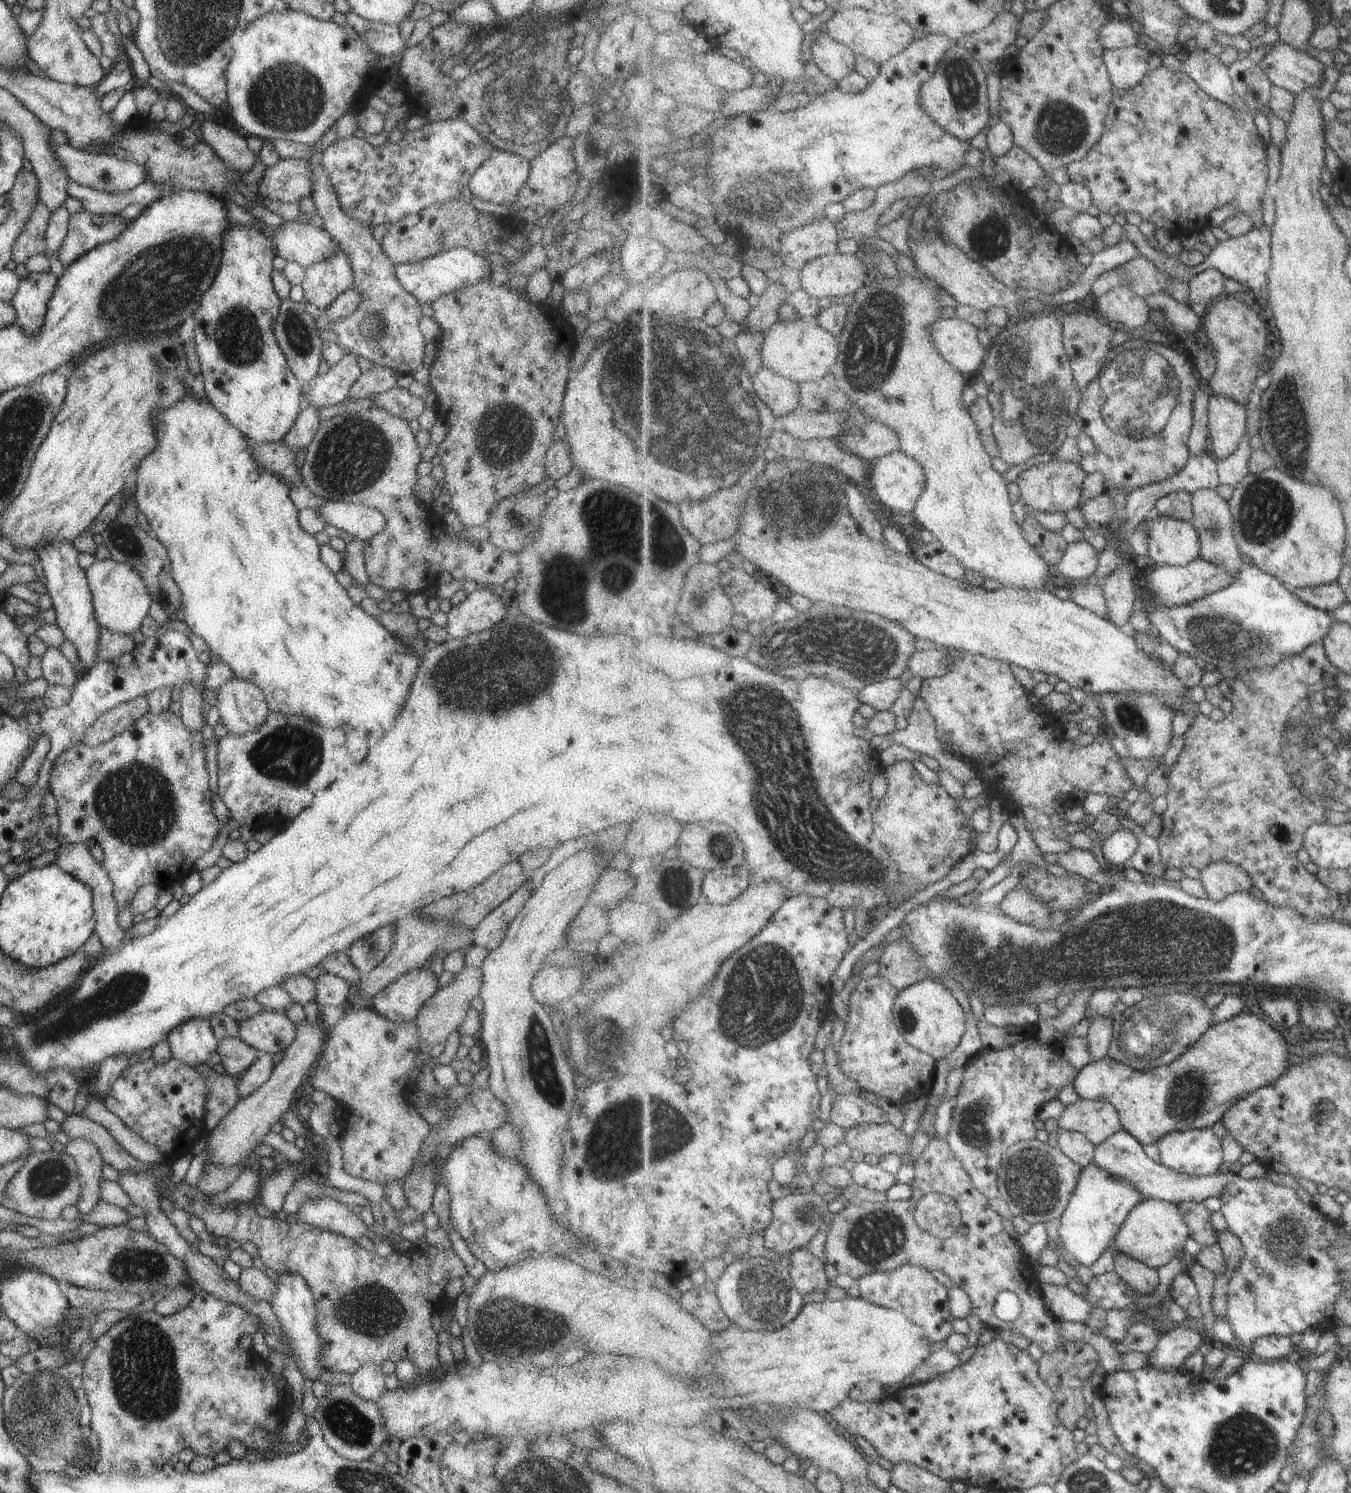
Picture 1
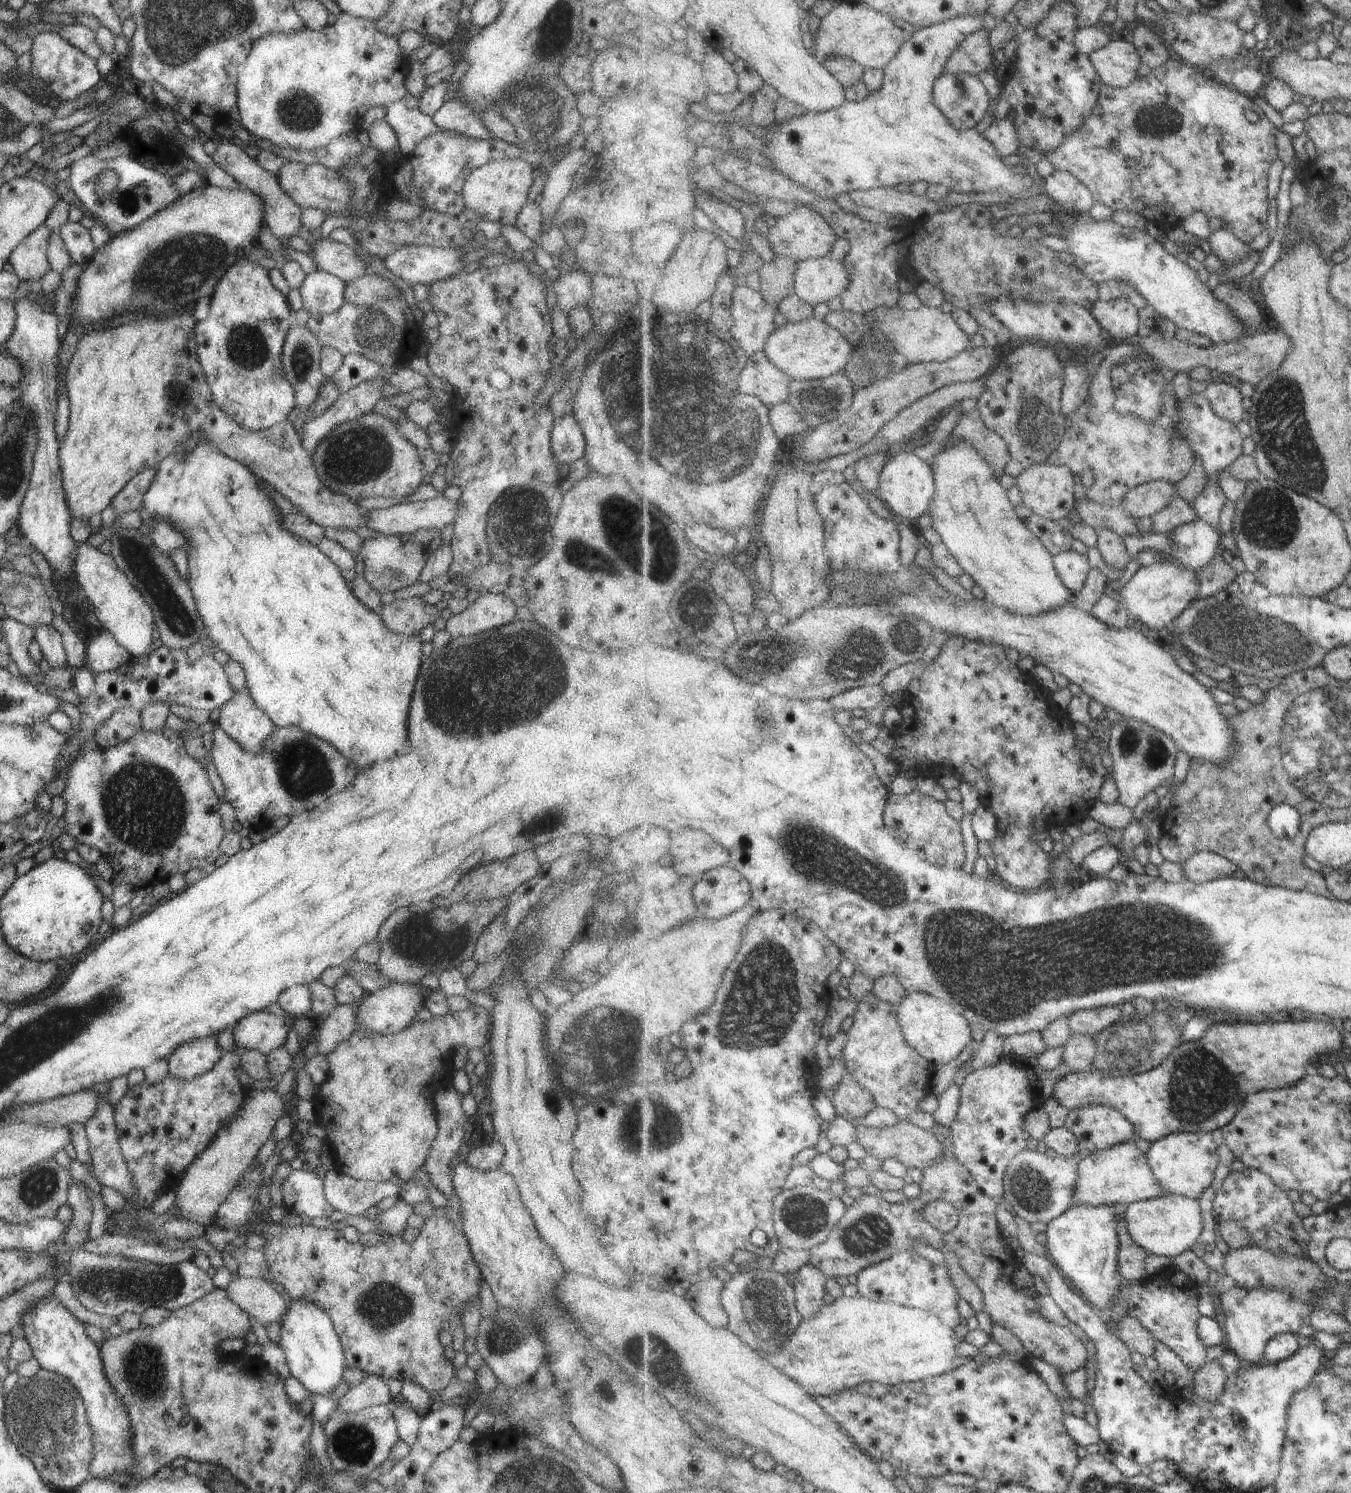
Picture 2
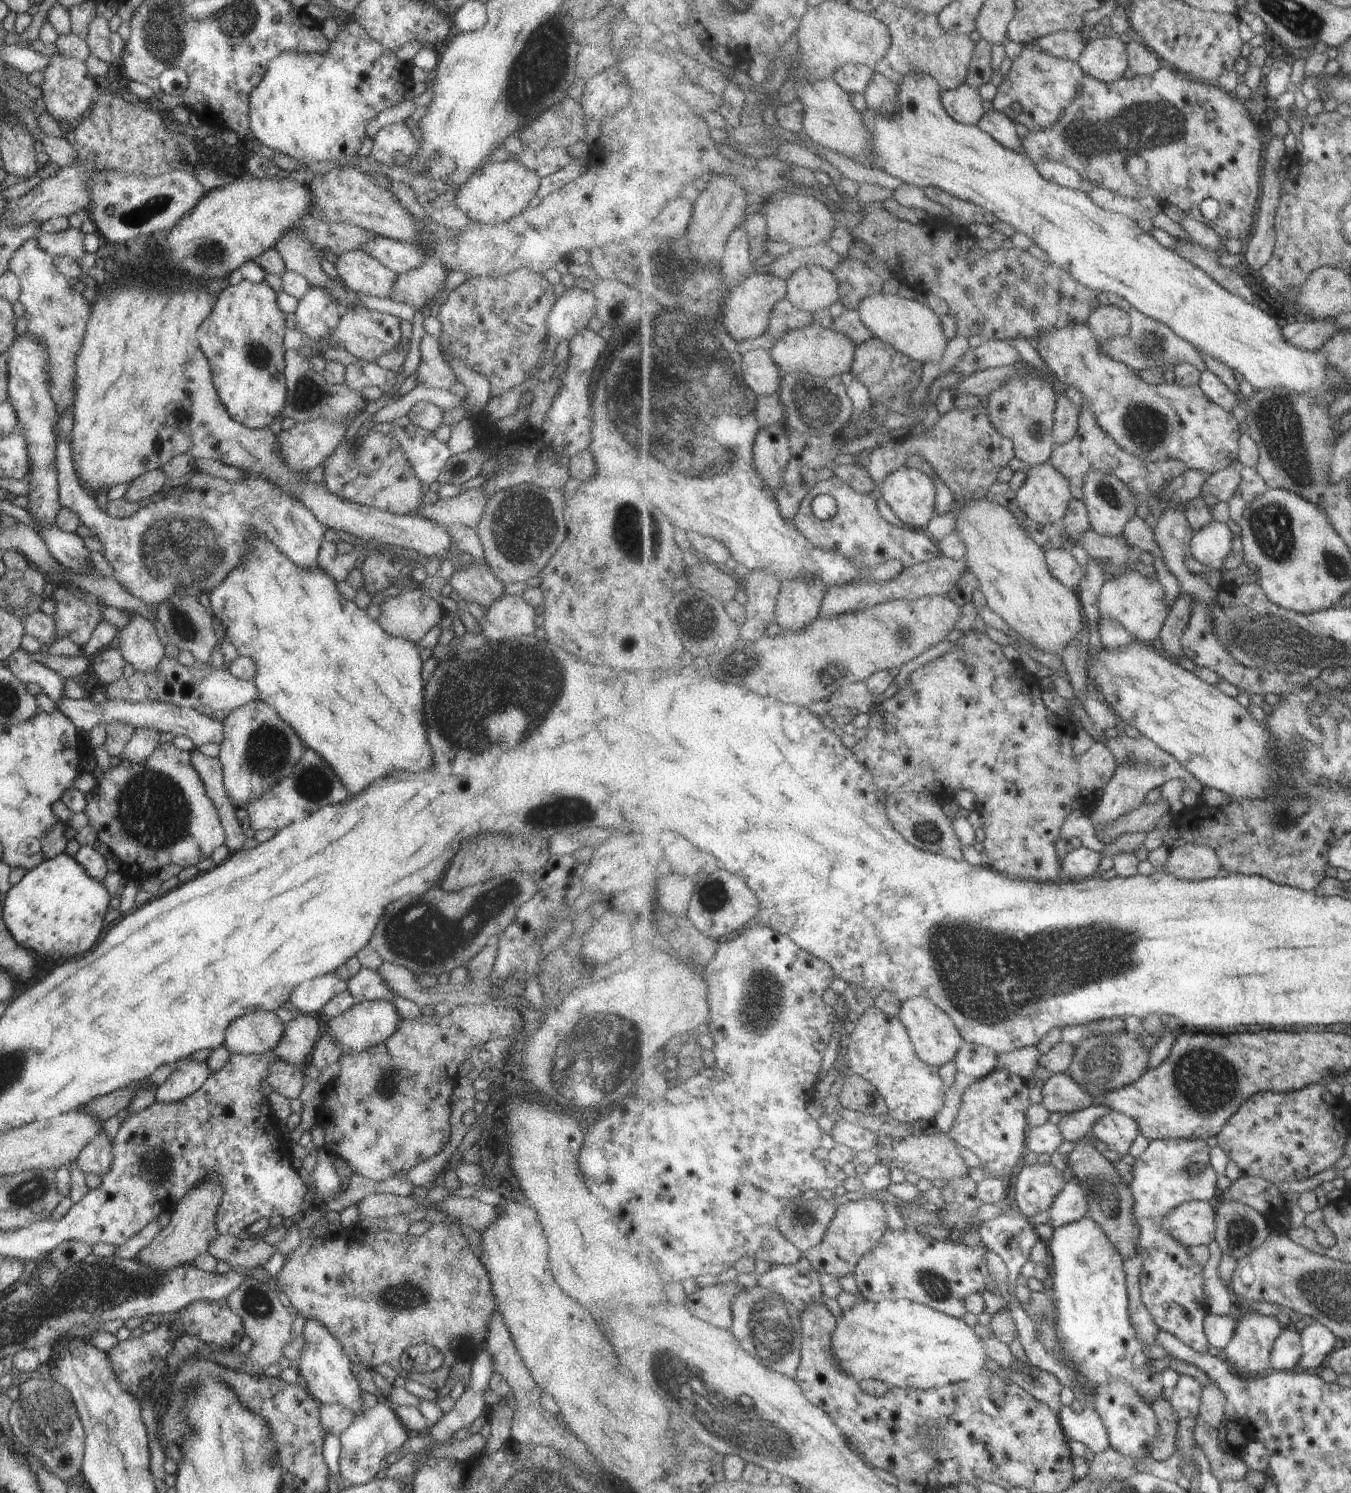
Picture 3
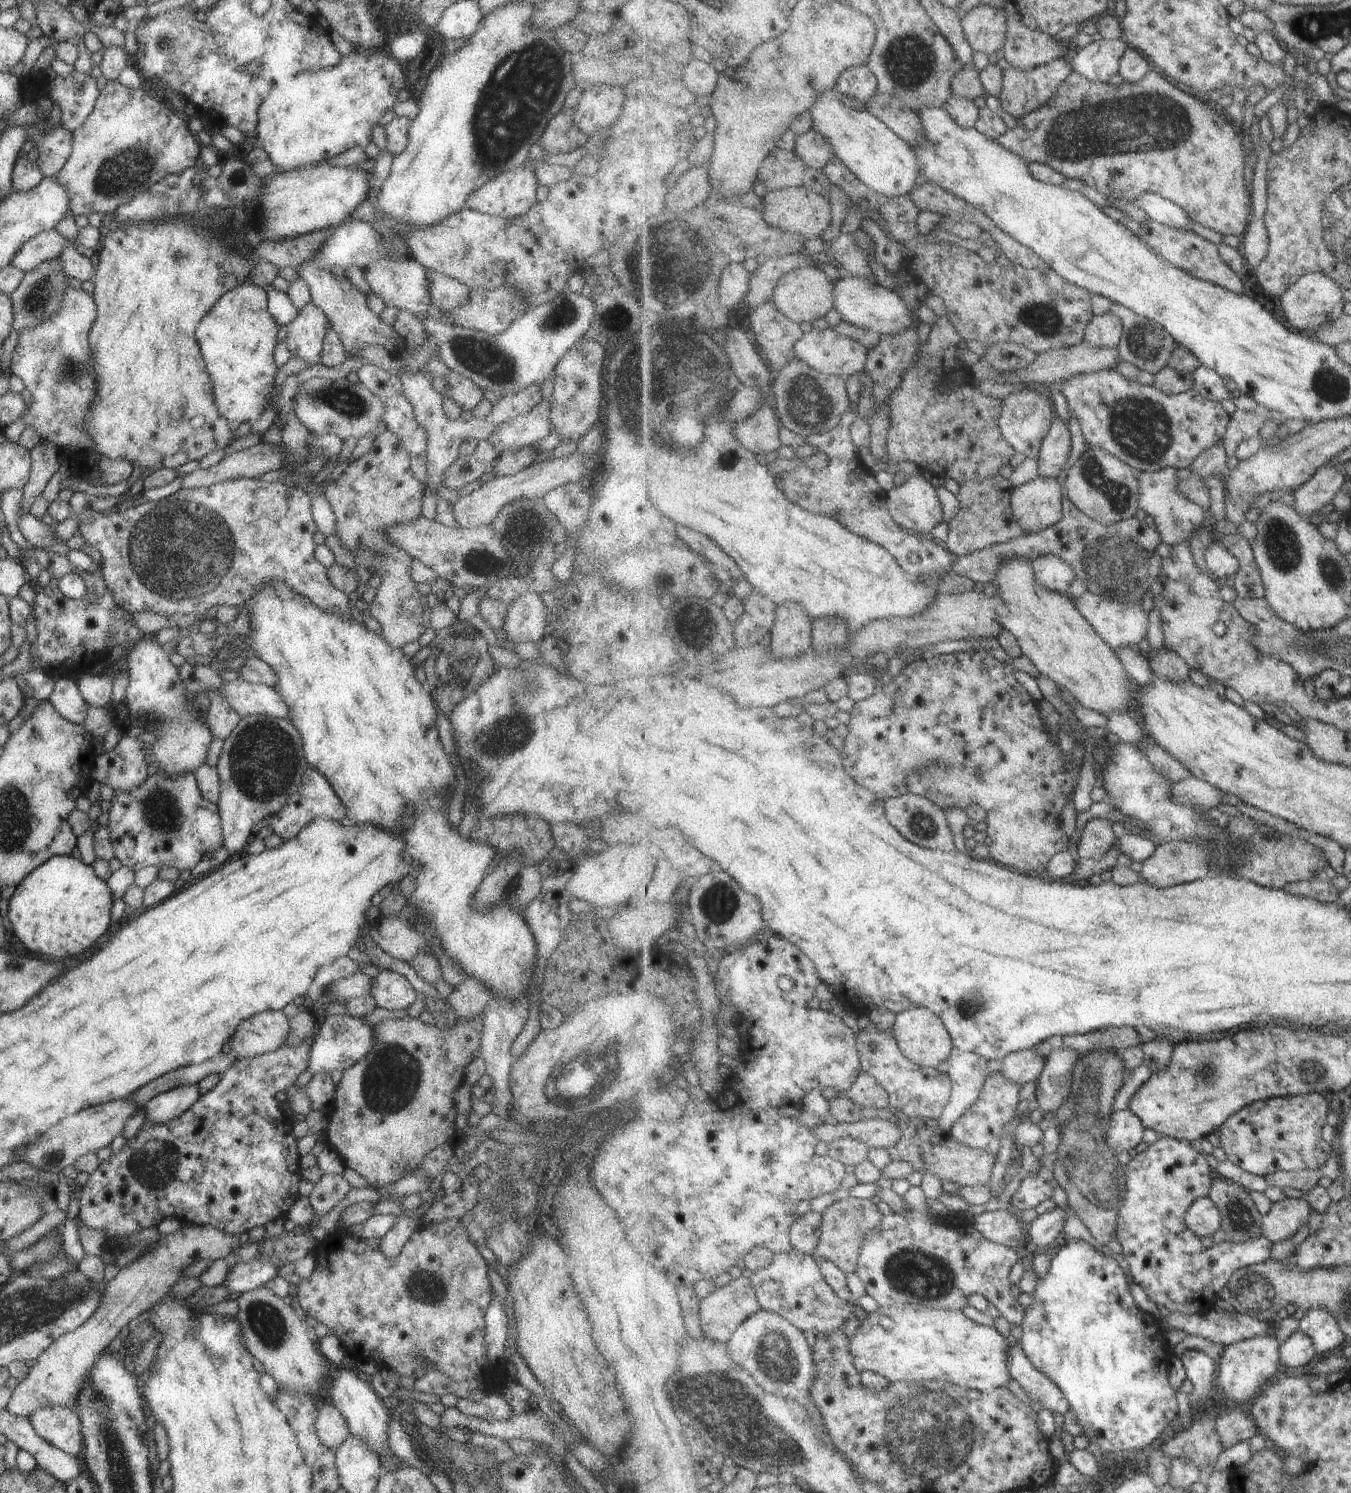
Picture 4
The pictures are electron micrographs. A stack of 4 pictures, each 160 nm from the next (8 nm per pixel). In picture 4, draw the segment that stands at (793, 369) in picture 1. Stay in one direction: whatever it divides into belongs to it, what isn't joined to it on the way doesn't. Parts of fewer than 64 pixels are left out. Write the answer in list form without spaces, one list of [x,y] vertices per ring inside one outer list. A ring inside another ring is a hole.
[[[835,328],[824,330],[813,329],[804,335],[796,344],[796,354],[801,360],[812,364],[814,368],[825,375],[839,377],[853,377],[865,372],[869,363],[870,349],[859,340],[840,334]]]

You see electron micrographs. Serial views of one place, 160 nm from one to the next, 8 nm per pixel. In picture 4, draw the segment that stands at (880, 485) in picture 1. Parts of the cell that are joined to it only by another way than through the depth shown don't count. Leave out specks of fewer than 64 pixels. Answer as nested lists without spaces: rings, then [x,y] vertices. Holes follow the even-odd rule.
[[[922,472],[908,476],[908,480],[888,493],[892,516],[909,531],[930,537],[938,524],[944,522],[944,506],[934,487]]]

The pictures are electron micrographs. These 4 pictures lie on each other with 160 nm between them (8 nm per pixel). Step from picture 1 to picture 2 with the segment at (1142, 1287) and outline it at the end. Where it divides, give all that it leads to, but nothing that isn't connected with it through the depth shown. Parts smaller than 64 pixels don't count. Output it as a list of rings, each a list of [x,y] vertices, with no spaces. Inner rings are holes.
[[[1122,1217],[1120,1220],[1120,1241],[1119,1252],[1120,1272],[1126,1282],[1136,1282],[1136,1280],[1146,1280],[1146,1258],[1150,1256],[1148,1250],[1136,1244],[1136,1240],[1130,1234],[1129,1221]]]

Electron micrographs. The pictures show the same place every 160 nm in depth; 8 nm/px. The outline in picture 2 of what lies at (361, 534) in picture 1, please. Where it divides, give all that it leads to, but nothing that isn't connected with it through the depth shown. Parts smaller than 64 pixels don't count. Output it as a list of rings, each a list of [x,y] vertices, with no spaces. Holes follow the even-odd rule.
[[[438,494],[433,499],[425,501],[409,502],[406,504],[396,504],[386,510],[377,509],[370,511],[370,518],[366,518],[366,527],[381,533],[382,535],[399,535],[404,533],[414,533],[419,528],[442,529],[447,524],[455,521],[457,513],[457,502],[448,500],[442,494]]]

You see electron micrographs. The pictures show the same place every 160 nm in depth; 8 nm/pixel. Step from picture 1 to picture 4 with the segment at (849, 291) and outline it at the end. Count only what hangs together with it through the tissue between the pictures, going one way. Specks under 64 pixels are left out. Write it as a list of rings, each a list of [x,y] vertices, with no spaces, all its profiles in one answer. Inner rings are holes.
[[[818,266],[806,267],[785,274],[780,280],[773,297],[776,306],[790,320],[801,324],[802,322],[816,322],[824,318],[836,307],[835,282],[828,278],[828,274]]]

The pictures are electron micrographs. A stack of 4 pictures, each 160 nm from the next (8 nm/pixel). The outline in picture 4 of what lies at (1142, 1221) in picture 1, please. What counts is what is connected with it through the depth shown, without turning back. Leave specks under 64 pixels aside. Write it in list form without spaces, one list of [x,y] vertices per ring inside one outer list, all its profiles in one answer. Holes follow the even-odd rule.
[[[1211,1196],[1199,1198],[1188,1211],[1188,1226],[1202,1236],[1214,1236],[1223,1229],[1223,1214]]]

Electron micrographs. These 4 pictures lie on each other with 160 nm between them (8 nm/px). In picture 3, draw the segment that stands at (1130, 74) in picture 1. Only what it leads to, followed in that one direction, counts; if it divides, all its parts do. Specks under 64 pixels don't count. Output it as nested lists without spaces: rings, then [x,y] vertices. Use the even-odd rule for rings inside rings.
[[[1106,34],[1088,44],[1087,51],[1079,60],[1088,75],[1108,84],[1124,79],[1131,67],[1127,38]]]

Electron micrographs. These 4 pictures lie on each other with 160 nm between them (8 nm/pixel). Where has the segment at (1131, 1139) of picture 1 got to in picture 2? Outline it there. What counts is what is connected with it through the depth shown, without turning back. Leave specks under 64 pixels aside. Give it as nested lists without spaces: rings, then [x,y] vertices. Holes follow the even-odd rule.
[[[1136,1140],[1102,1151],[1095,1151],[1080,1161],[1080,1178],[1076,1186],[1075,1206],[1121,1206],[1127,1207],[1139,1201],[1162,1197],[1164,1186],[1156,1178],[1147,1154],[1140,1150]]]

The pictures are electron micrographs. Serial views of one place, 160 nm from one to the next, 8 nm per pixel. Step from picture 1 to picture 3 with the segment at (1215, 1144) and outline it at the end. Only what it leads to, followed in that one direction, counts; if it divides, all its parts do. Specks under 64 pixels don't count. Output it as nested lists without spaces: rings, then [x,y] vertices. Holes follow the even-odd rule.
[[[1158,1139],[1155,1141],[1151,1141],[1149,1147],[1145,1150],[1145,1152],[1141,1155],[1139,1159],[1137,1159],[1137,1164],[1134,1166],[1135,1171],[1135,1181],[1132,1184],[1133,1193],[1135,1194],[1135,1215],[1137,1216],[1137,1221],[1141,1224],[1143,1228],[1143,1236],[1141,1237],[1141,1247],[1139,1248],[1139,1254],[1144,1259],[1143,1271],[1140,1275],[1140,1295],[1142,1302],[1145,1304],[1147,1310],[1151,1314],[1155,1324],[1162,1331],[1168,1331],[1169,1333],[1174,1334],[1183,1340],[1188,1346],[1191,1346],[1194,1350],[1197,1350],[1199,1353],[1208,1354],[1210,1352],[1210,1346],[1212,1346],[1212,1342],[1207,1335],[1207,1327],[1205,1324],[1205,1320],[1208,1318],[1210,1313],[1209,1306],[1205,1303],[1207,1299],[1206,1296],[1206,1288],[1205,1288],[1205,1270],[1207,1267],[1204,1267],[1198,1260],[1193,1257],[1192,1252],[1190,1252],[1189,1248],[1179,1240],[1176,1240],[1175,1237],[1171,1236],[1171,1233],[1167,1230],[1165,1226],[1165,1222],[1169,1217],[1169,1214],[1181,1204],[1184,1204],[1188,1201],[1209,1201],[1214,1197],[1220,1197],[1221,1193],[1218,1190],[1218,1174],[1216,1174],[1216,1170],[1214,1170],[1214,1166],[1212,1166],[1212,1158],[1210,1158],[1210,1153],[1212,1152],[1212,1147],[1206,1141],[1206,1139]]]

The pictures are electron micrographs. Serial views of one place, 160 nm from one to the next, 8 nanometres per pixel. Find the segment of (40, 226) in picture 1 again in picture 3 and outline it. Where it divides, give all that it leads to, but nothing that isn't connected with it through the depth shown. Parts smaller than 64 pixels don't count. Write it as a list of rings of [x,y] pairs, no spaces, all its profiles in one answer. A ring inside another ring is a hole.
[[[37,237],[25,240],[9,260],[9,269],[21,282],[19,301],[30,315],[26,332],[47,344],[49,352],[49,393],[59,416],[65,406],[72,411],[75,395],[75,358],[83,341],[90,306],[82,293],[74,293],[68,279],[54,266],[53,256],[40,248]]]

